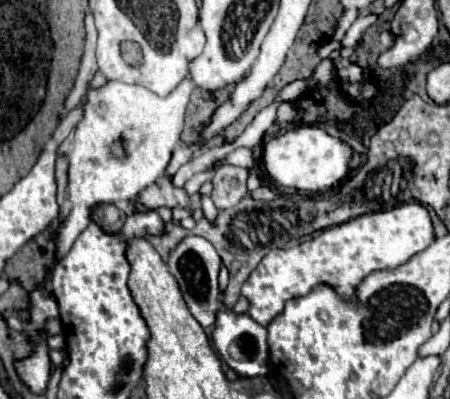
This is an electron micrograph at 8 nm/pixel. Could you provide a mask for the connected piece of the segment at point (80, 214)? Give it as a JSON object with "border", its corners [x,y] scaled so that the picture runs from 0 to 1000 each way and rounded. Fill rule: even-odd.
{"border":[[[413,195],[373,241],[351,241],[302,211],[240,206],[196,236],[187,296],[169,316],[164,366],[151,386],[151,471],[160,526],[129,586],[129,652],[151,637],[173,586],[200,561],[200,531],[213,506],[298,501],[311,476],[364,441],[382,376],[400,356],[409,281],[427,221],[427,201]]]}

